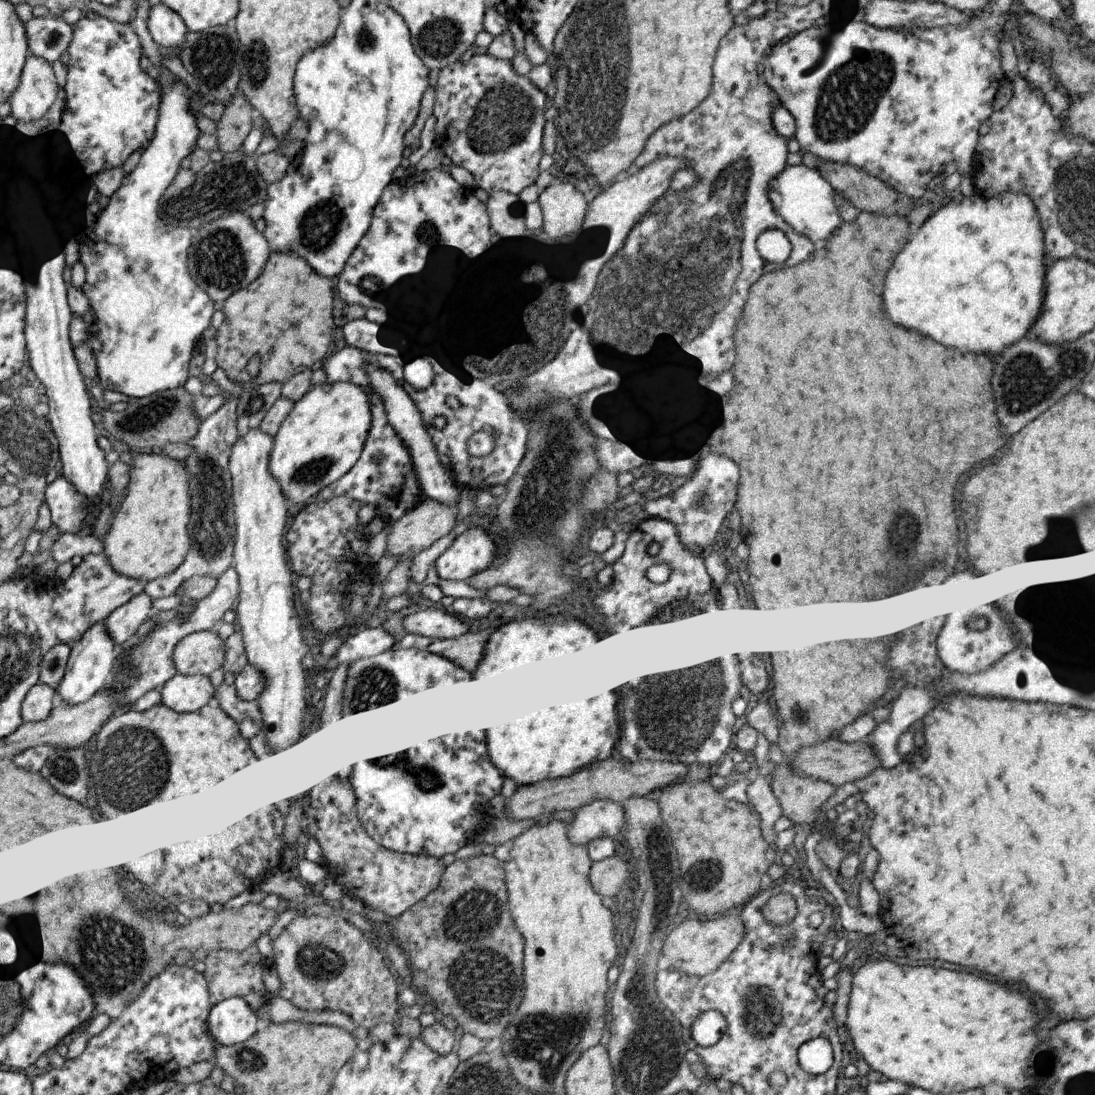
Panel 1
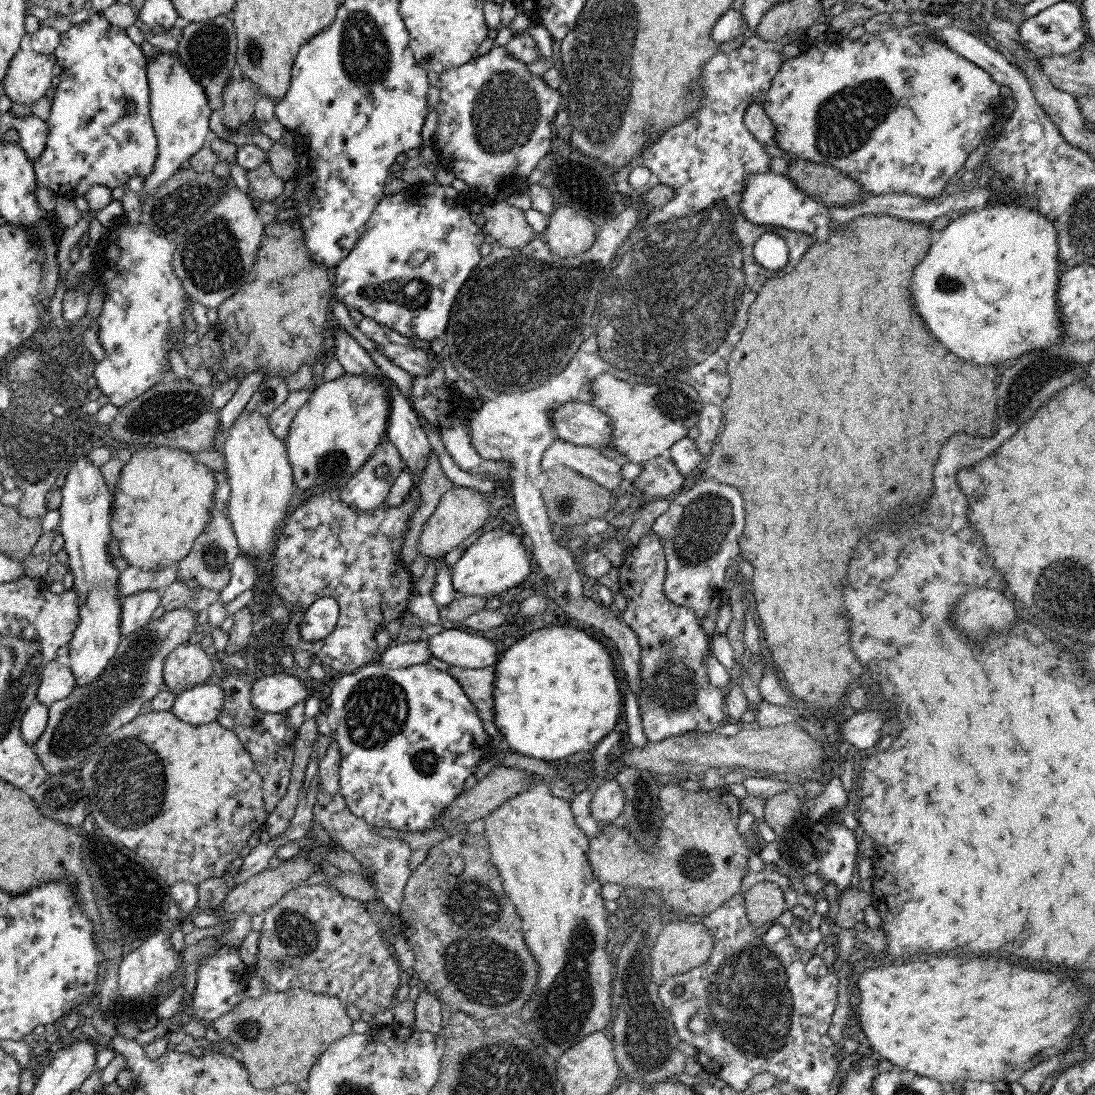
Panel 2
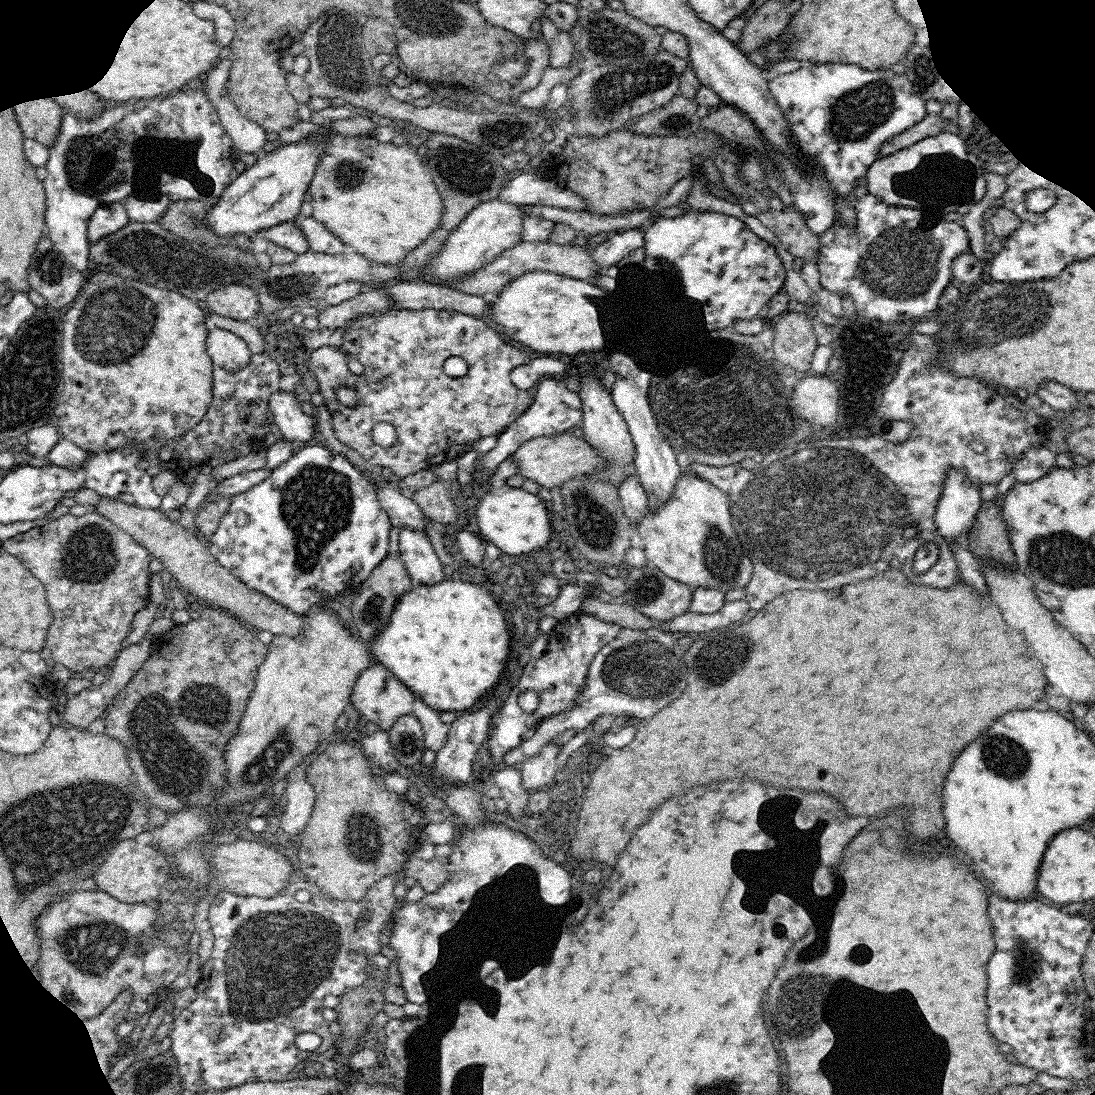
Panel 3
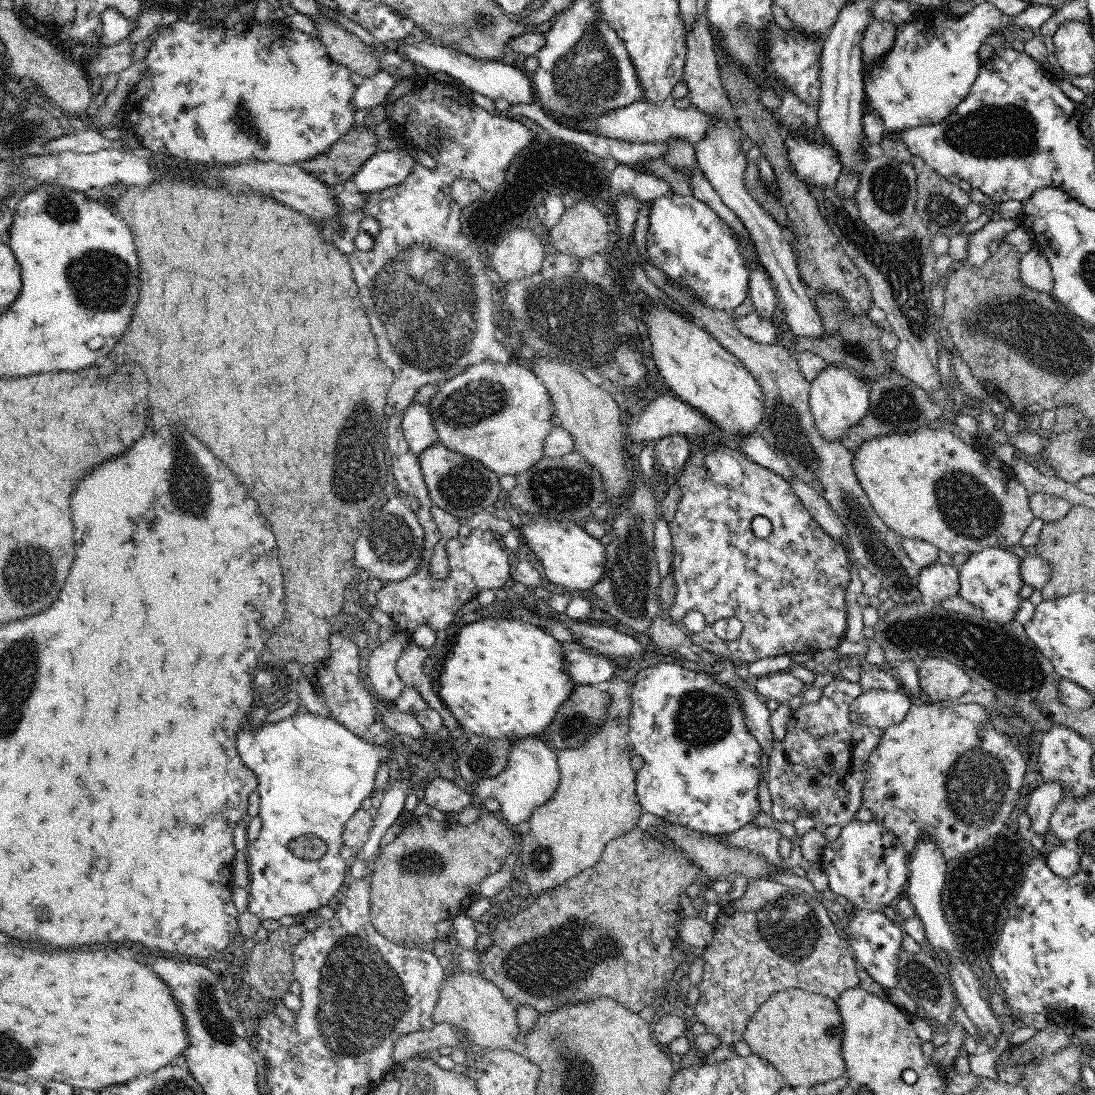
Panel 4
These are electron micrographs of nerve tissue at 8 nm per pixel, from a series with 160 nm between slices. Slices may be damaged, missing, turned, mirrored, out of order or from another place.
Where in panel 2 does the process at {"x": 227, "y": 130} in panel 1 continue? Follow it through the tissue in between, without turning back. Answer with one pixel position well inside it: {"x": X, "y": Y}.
{"x": 239, "y": 101}

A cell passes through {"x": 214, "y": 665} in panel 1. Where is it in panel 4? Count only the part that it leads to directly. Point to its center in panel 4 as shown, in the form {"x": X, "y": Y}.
{"x": 940, "y": 680}

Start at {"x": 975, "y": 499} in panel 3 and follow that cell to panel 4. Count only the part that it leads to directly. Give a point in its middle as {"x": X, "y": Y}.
{"x": 385, "y": 169}

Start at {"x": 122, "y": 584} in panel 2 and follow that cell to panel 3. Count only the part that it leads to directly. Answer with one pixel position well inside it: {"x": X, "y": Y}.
{"x": 319, "y": 240}

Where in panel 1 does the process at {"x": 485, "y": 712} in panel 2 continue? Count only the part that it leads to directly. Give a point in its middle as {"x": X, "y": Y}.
{"x": 467, "y": 652}

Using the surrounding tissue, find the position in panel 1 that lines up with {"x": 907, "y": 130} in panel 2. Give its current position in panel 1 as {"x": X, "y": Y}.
{"x": 901, "y": 108}

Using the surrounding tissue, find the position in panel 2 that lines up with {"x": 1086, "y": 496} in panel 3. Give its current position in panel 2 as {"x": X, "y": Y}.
{"x": 802, "y": 69}

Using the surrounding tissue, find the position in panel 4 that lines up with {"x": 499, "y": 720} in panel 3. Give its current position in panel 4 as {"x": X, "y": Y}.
{"x": 430, "y": 683}

